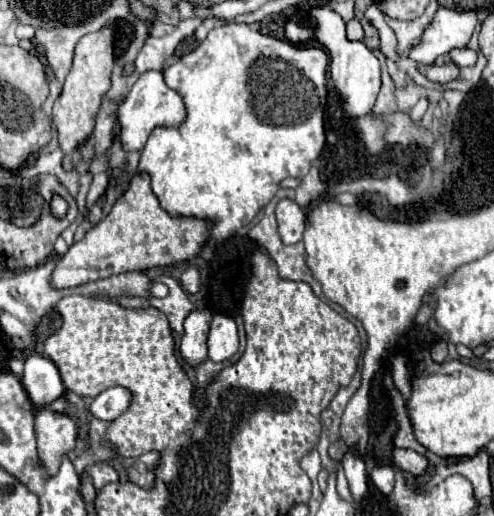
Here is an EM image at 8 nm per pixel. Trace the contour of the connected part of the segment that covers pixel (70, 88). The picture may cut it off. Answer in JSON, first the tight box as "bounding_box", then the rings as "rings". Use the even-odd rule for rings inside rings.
{"bounding_box":[52,26,114,168],"rings":[[[104,26],[98,32],[86,34],[76,44],[72,68],[70,68],[64,88],[52,108],[52,122],[58,128],[58,144],[60,144],[60,150],[66,154],[64,168],[76,166],[78,144],[82,140],[86,140],[94,130],[94,118],[96,118],[100,100],[102,100],[104,92],[110,88],[112,68],[114,68],[114,26]]]}

